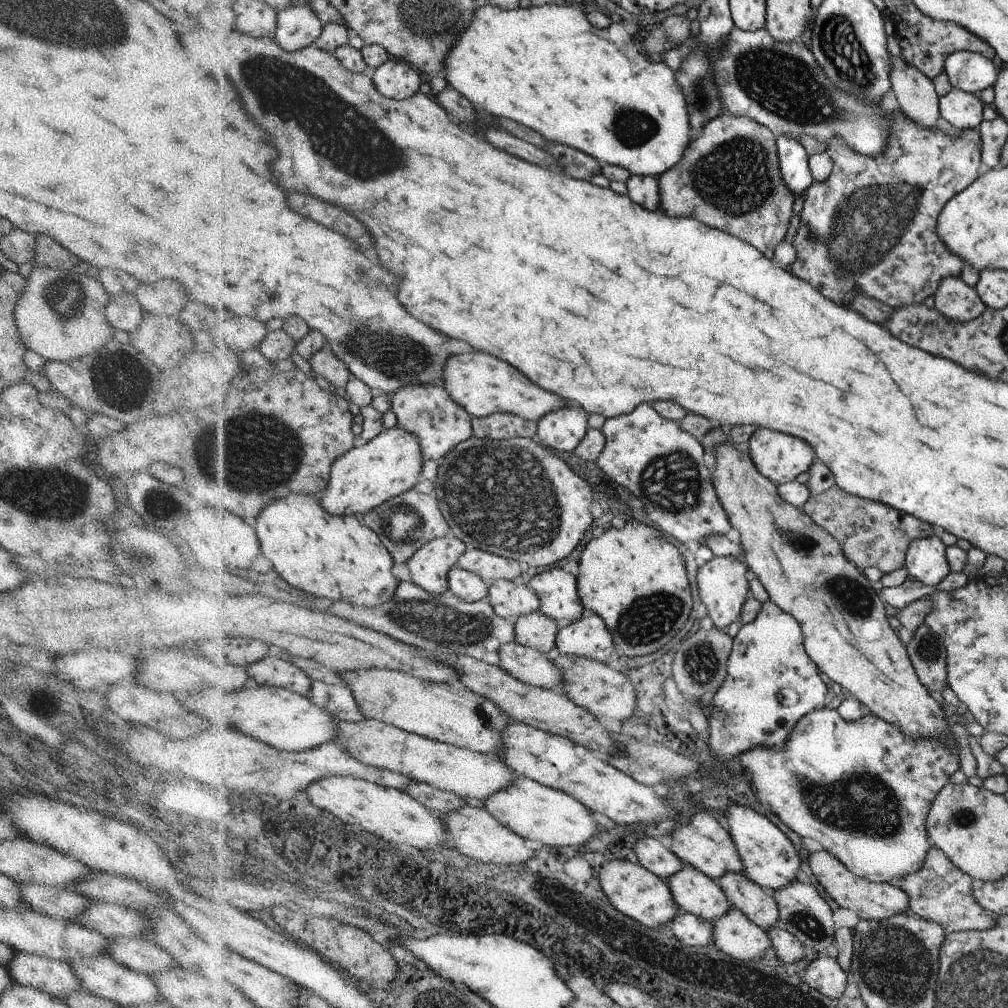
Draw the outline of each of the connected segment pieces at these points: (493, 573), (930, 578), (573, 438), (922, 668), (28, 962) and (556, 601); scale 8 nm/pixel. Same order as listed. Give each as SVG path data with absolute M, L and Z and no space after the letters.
M467 549L458 565L480 575L488 585L498 580L514 581L519 579L521 574L520 565L514 559L505 559L480 549Z
M940 534L913 541L907 549L907 564L904 566L908 574L922 585L940 584L951 573L946 547Z
M565 405L548 413L538 424L537 440L556 452L572 452L588 430L586 411Z
M922 624L906 645L906 652L916 670L916 676L928 690L940 692L947 688L947 652L945 642Z
M14 952L5 967L14 983L37 988L60 999L81 986L74 969L64 961Z
M552 567L529 582L542 599L540 612L553 618L559 628L578 621L587 613L578 594L578 578L564 568Z

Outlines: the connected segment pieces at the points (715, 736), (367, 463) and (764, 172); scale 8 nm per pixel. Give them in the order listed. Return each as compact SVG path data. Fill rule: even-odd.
M768 599L761 603L758 616L752 622L742 625L736 634L735 649L728 661L728 676L712 699L714 712L707 716L708 724L712 728L708 740L709 750L720 762L729 762L754 746L772 747L785 744L795 726L808 712L825 707L826 692L828 688L820 680L816 663L807 653L803 626L798 619Z
M400 426L385 429L372 442L357 446L336 462L328 493L321 498L324 508L336 516L363 517L388 500L414 490L422 480L422 467L426 460L419 435Z
M723 113L706 124L702 136L691 141L678 164L659 176L657 181L660 189L660 210L664 214L699 219L712 228L727 231L728 234L751 243L756 250L774 260L776 249L788 232L794 194L788 190L787 183L780 174L778 141L767 126L750 120L748 116Z

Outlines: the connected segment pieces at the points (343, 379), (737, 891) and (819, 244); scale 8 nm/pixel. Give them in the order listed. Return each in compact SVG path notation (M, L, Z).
M326 347L318 354L314 354L311 364L318 375L323 376L336 387L347 388L352 380L352 370L348 368L348 364L342 358L338 358L332 352L332 348Z
M727 872L716 881L726 892L731 906L740 910L750 922L765 931L778 925L779 905L773 893L758 886L752 879L748 880L740 872Z
M900 108L894 109L894 112L892 112L891 148L887 150L886 154L864 156L863 154L858 154L853 147L848 146L848 143L844 142L842 138L832 138L832 142L828 142L825 150L825 153L832 160L832 172L824 182L813 182L812 186L805 192L800 222L793 242L794 250L796 250L798 256L796 256L796 262L788 269L798 278L806 280L812 286L816 286L816 290L821 291L824 296L828 296L834 302L840 302L844 306L851 306L852 298L855 297L854 294L868 295L868 298L879 300L882 304L892 308L922 304L928 296L932 296L937 292L944 278L960 277L960 272L962 272L962 267L965 263L964 259L960 258L960 255L952 254L952 251L948 250L947 246L944 246L944 242L940 240L938 233L938 220L942 210L946 208L947 202L955 194L966 190L978 178L980 166L984 166L983 150L981 149L982 141L983 134L980 134L979 128L963 130L962 134L958 134L958 136L945 134L937 126L931 129L915 123Z

